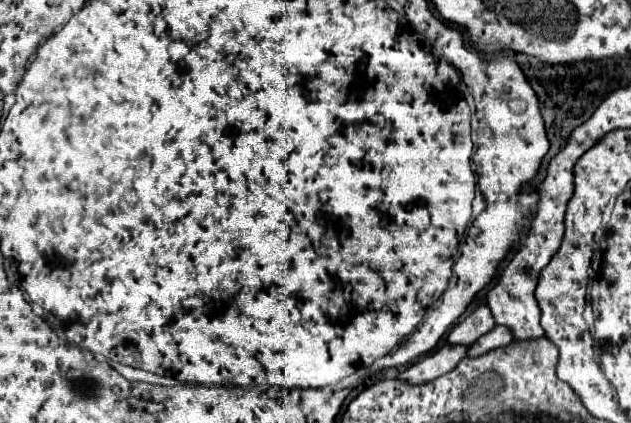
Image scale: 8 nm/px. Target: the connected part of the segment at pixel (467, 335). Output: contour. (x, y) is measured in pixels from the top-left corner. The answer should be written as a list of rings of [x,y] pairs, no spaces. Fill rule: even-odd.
[[[480,305],[464,321],[454,325],[452,333],[448,335],[448,343],[472,345],[480,335],[484,335],[488,329],[494,329],[494,327],[496,327],[496,321],[492,317],[492,311],[486,305]]]

